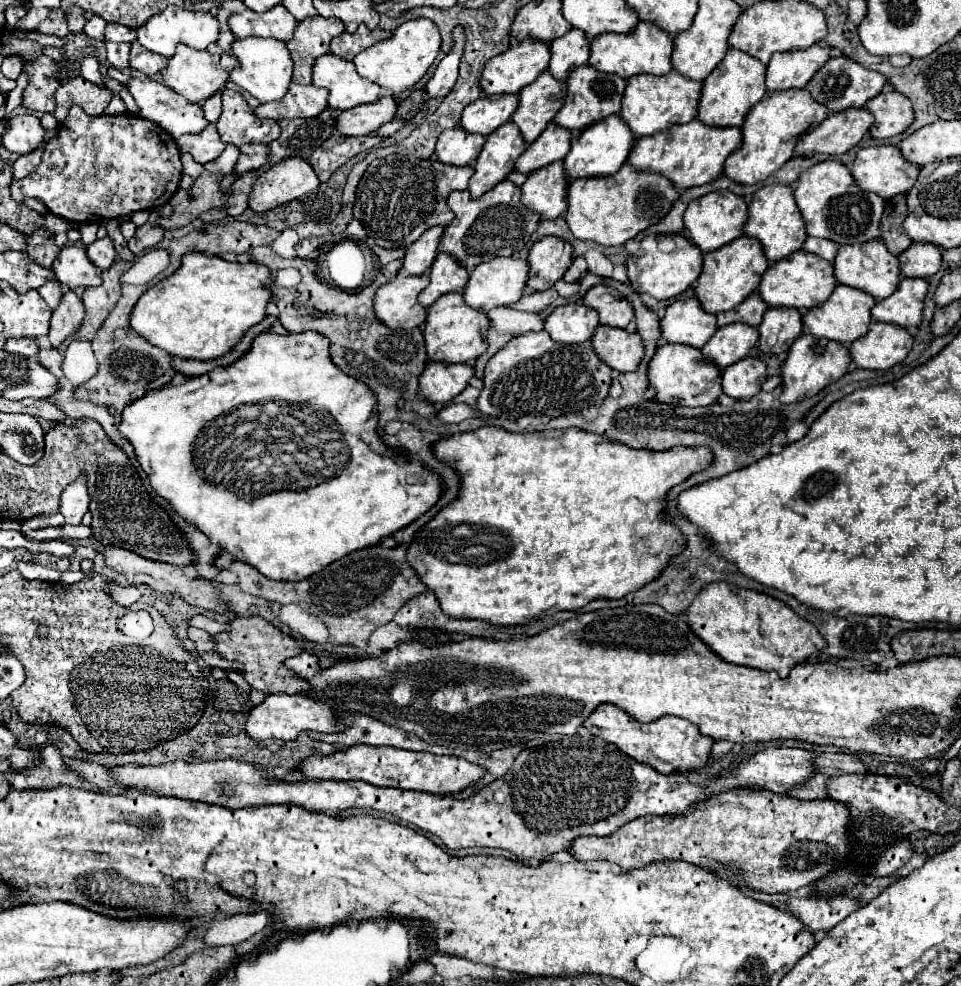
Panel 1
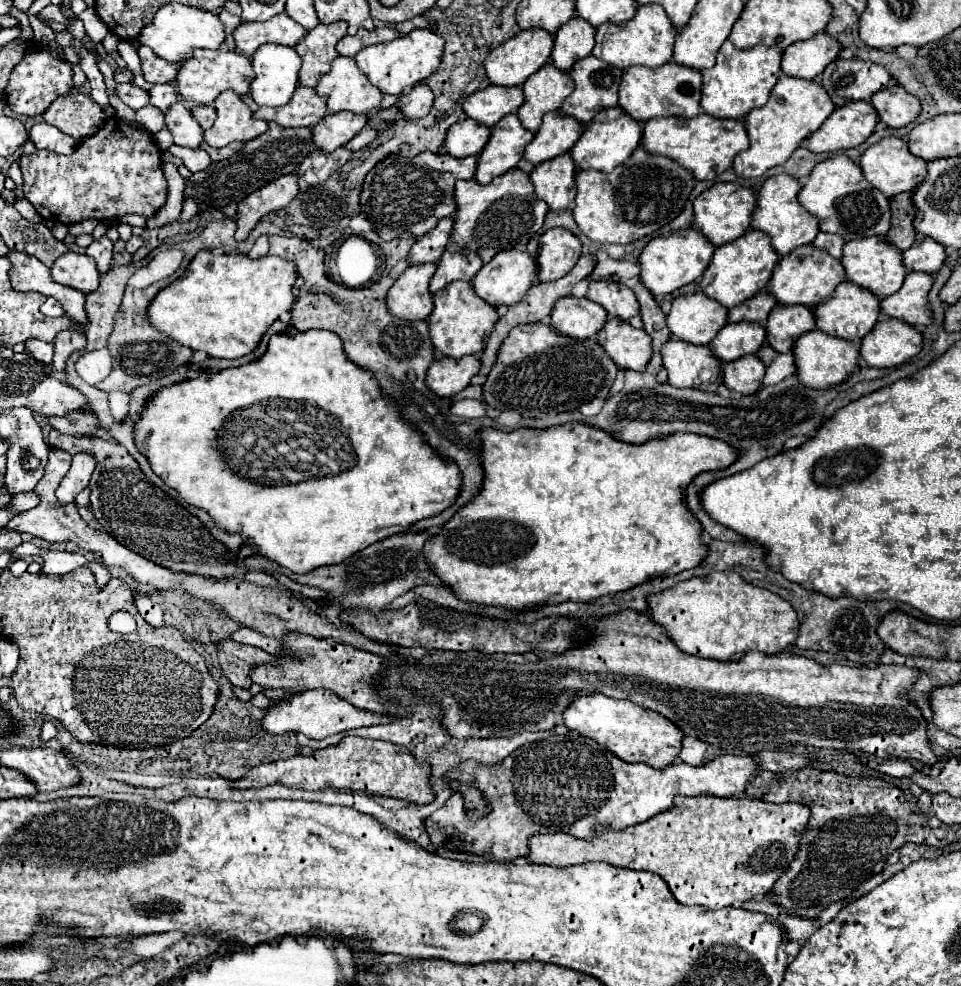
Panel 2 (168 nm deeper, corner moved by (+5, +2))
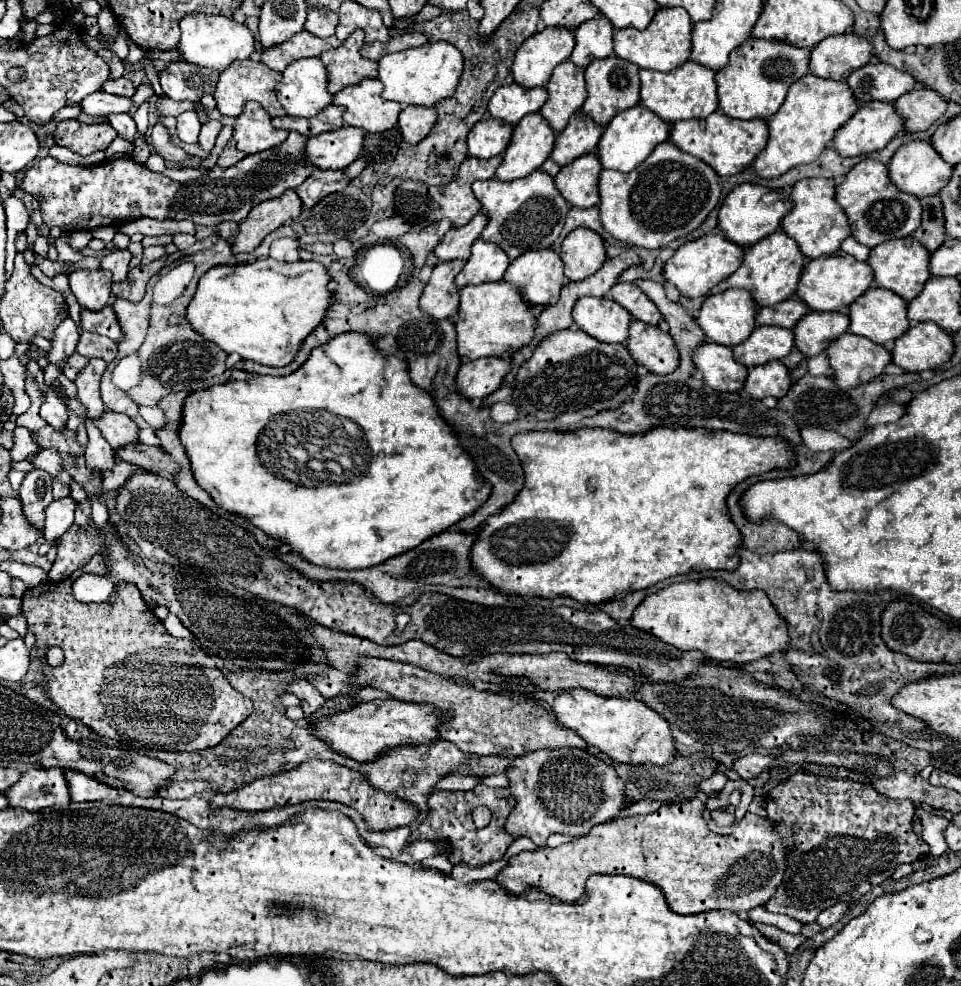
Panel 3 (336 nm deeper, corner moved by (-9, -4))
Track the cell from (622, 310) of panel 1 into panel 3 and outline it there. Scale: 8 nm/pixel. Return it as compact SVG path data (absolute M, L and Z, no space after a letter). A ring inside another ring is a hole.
M618 282L612 288L610 296L620 306L624 306L634 318L638 318L646 324L658 324L662 318L658 306L634 282Z

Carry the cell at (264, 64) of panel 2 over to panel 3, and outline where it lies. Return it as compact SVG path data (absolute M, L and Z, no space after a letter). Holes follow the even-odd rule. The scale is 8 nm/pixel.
M320 58L292 62L278 82L278 100L290 116L312 118L332 102L328 92L328 72Z

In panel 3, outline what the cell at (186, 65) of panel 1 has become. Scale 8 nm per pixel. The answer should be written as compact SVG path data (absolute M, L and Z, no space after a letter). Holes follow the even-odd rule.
M236 60L236 62L230 64L228 70L224 70L220 74L220 80L218 80L218 86L216 86L216 92L214 92L216 108L220 110L222 116L238 118L244 112L246 102L248 100L254 100L254 102L260 102L270 116L284 116L286 112L278 104L278 98L276 98L276 84L278 84L280 78L282 78L280 72L274 72L274 70L266 68L266 64L262 64L262 62Z

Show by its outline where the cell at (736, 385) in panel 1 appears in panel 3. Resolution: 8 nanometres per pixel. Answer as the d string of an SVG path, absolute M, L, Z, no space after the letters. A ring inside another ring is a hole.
M768 362L762 366L754 366L748 372L748 378L744 384L746 392L750 392L758 400L766 396L774 396L780 400L782 396L786 396L790 386L792 386L790 372L782 362Z

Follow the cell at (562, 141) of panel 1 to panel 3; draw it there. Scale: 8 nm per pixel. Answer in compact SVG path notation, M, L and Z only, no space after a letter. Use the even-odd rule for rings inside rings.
M578 112L570 118L568 126L558 134L550 158L556 164L566 166L578 156L594 152L594 148L598 146L598 136L602 136L602 126L596 126L594 120L590 120L590 116Z

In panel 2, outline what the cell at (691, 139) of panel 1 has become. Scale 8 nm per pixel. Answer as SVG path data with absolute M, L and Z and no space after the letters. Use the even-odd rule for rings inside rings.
M698 114L690 120L676 120L670 116L646 122L640 146L654 154L664 154L686 170L692 170L696 180L714 180L732 166L732 160L738 152L748 148L748 134L744 122L738 120L720 120L708 114Z

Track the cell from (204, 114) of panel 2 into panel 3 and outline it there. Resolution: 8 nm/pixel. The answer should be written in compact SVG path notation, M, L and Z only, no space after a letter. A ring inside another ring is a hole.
M210 120L208 124L202 126L200 136L198 136L198 146L200 146L204 152L210 152L210 150L214 148L214 140L216 140L220 128L222 128L222 124L216 122L216 120Z

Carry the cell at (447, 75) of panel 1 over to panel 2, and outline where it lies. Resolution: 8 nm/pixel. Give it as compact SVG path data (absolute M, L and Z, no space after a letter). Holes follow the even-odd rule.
M420 84L420 86L414 86L408 94L404 94L400 100L398 100L398 108L402 110L402 114L406 118L422 118L430 112L434 104L434 94L432 94L432 88L428 84Z

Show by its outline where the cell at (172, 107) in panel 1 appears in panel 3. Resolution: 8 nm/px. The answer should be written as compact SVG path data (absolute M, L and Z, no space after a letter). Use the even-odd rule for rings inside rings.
M94 92L90 96L86 96L86 100L80 102L80 108L84 114L88 116L110 116L110 114L120 114L120 112L128 112L132 106L130 98L122 98L122 96L114 96L108 92Z

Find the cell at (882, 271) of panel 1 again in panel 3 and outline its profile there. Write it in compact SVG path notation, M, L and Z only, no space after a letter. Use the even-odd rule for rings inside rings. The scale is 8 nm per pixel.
M912 236L882 242L876 248L872 248L870 258L868 258L868 264L874 270L876 286L888 288L908 302L914 300L922 292L926 280L930 278L930 264L928 262L930 262L930 252L918 240L914 240Z

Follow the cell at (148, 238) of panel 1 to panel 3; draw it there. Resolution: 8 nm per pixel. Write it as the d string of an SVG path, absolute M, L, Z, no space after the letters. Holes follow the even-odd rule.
M150 246L150 248L144 248L144 254L142 254L142 264L150 264L158 258L162 258L166 254L166 250L162 246Z

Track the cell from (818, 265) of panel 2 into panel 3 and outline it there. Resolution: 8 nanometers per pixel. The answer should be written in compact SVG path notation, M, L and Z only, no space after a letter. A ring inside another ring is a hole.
M838 252L824 258L810 260L804 266L804 274L798 284L798 298L808 304L810 310L846 310L858 296L862 296L874 280L874 272L868 262L858 262L852 256Z

